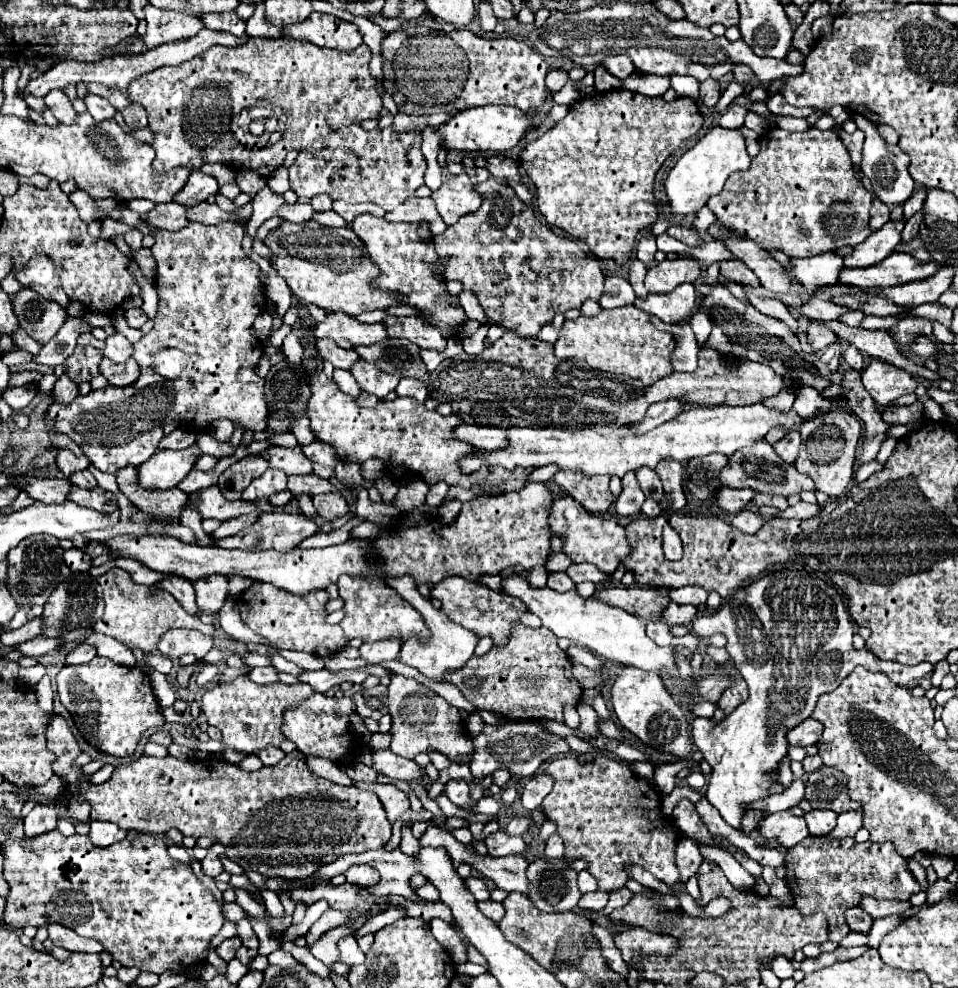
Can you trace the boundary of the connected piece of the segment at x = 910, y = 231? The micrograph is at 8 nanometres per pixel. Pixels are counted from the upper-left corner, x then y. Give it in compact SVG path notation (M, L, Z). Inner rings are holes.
M920 209L914 217L910 217L908 221L906 221L906 227L904 227L904 231L902 231L902 241L910 241L916 233L918 233L918 229L920 229L920 223L924 221L924 209Z

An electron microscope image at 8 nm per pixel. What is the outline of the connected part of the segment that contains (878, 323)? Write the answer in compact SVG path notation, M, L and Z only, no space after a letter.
M902 315L897 316L888 316L888 317L876 317L876 316L867 316L860 327L862 329L888 329L894 326L898 319L900 319Z

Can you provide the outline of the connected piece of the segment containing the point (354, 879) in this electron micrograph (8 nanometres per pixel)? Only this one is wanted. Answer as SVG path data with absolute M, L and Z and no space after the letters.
M356 864L350 867L350 873L346 871L346 879L350 883L372 886L380 881L380 873L367 864Z

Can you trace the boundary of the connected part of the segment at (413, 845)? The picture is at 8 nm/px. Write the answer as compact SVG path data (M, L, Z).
M408 827L404 829L402 843L400 843L400 851L402 851L402 853L406 853L408 857L416 857L416 855L420 853L420 843L412 837L412 833L410 833L410 829L408 829Z

